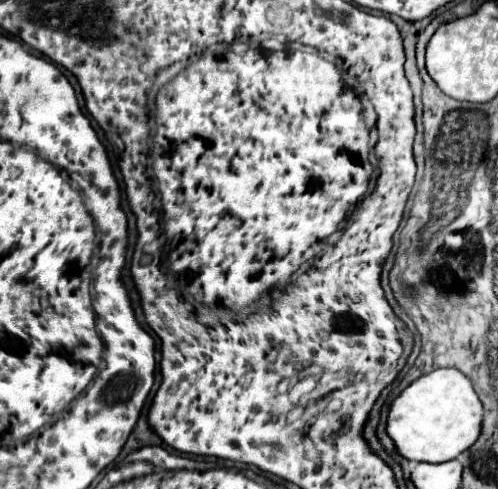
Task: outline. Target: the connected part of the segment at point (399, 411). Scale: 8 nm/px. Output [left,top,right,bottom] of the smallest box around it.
[386,368,482,462]

